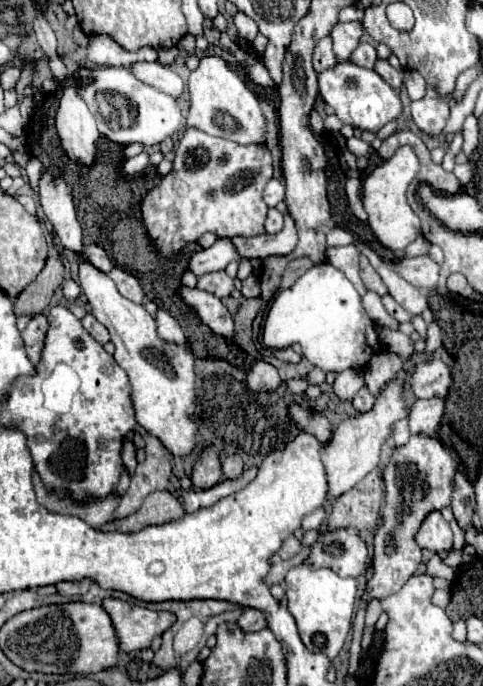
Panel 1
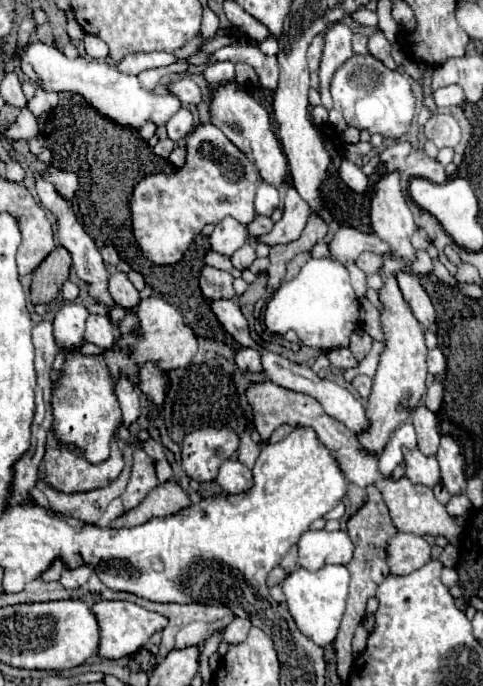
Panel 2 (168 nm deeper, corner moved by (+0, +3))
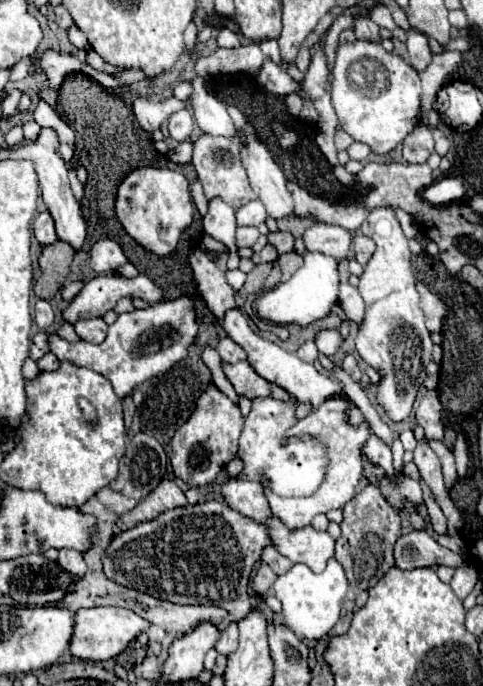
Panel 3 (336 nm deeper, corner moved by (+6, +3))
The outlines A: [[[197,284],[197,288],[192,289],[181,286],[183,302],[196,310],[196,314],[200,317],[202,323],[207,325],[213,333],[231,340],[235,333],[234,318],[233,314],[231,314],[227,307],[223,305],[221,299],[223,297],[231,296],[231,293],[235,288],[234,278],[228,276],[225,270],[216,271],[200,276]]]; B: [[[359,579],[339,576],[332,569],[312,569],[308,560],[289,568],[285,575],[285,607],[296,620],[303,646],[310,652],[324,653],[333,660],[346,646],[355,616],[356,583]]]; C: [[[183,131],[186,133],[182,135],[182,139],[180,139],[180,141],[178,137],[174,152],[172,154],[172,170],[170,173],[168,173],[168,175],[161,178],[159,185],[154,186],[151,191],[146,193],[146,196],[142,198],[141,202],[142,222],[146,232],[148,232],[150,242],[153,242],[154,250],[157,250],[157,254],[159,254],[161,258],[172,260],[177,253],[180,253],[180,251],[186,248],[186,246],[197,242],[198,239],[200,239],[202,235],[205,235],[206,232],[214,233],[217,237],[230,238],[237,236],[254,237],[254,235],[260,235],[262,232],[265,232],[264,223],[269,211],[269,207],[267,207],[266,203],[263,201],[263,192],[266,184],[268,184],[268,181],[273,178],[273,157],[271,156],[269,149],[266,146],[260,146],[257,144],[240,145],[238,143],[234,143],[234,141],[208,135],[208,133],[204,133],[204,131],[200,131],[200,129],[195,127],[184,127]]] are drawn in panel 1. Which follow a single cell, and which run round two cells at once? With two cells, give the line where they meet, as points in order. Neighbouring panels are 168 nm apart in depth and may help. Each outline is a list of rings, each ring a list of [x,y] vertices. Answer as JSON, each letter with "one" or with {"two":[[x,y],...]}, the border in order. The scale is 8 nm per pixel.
{"A":{"two":[[197,288],[211,292],[220,299]]},"B":"one","C":"one"}

